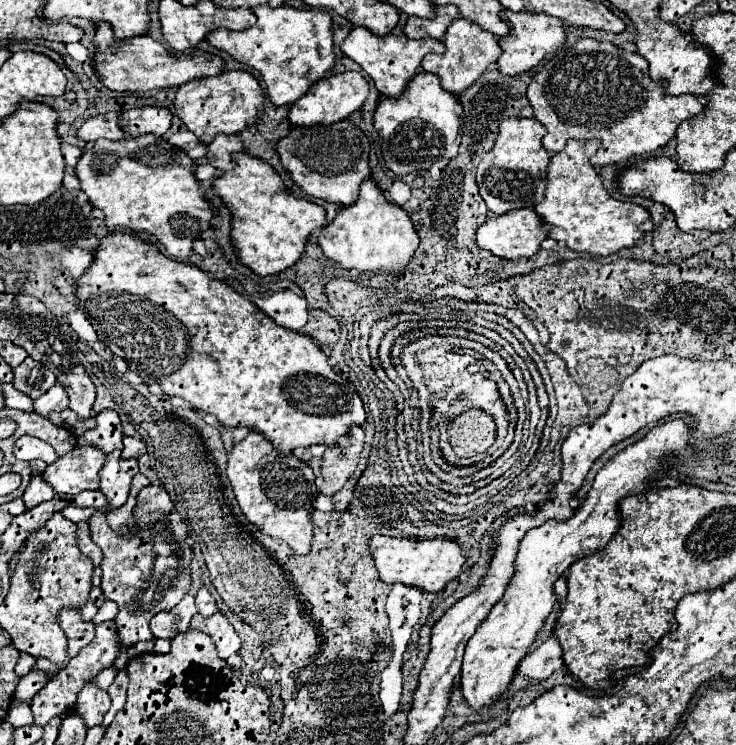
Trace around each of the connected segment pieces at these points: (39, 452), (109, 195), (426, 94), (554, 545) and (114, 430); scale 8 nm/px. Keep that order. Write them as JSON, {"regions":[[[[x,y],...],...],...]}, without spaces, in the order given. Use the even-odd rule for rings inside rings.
{"regions":[[[[20,437],[16,441],[16,447],[14,447],[14,455],[16,459],[26,459],[26,461],[32,461],[32,459],[42,459],[46,465],[54,463],[56,459],[56,453],[52,451],[52,447],[40,439],[34,439],[34,437]]],[[[140,135],[122,141],[100,139],[88,143],[82,157],[78,159],[76,177],[80,181],[80,189],[88,195],[90,203],[104,211],[104,221],[110,231],[130,229],[134,233],[150,233],[166,247],[166,251],[174,259],[184,259],[192,255],[192,241],[198,239],[200,233],[210,227],[210,221],[214,217],[212,209],[208,207],[208,201],[198,189],[198,181],[192,167],[194,161],[182,149],[172,147],[166,139],[156,135]]],[[[420,71],[414,75],[398,99],[382,99],[374,111],[374,127],[382,139],[382,157],[386,167],[404,177],[412,171],[428,169],[440,159],[452,159],[458,153],[462,125],[462,105],[456,95],[440,87],[440,79]]],[[[668,421],[668,423],[660,423],[654,429],[648,431],[648,435],[644,439],[640,439],[638,443],[630,445],[628,449],[620,451],[618,455],[614,455],[598,473],[594,479],[594,485],[588,493],[588,497],[584,499],[584,503],[576,509],[576,515],[572,515],[566,521],[546,521],[544,525],[532,529],[526,533],[526,537],[520,543],[520,551],[516,555],[516,575],[512,577],[504,597],[492,607],[490,615],[484,619],[484,623],[476,629],[476,633],[472,635],[472,639],[466,645],[466,653],[464,653],[464,663],[462,663],[462,673],[460,673],[460,689],[464,693],[466,703],[472,709],[482,709],[492,705],[494,701],[498,701],[504,691],[510,687],[510,681],[522,661],[522,657],[530,651],[530,645],[536,637],[536,633],[540,631],[542,623],[546,621],[546,617],[550,615],[554,603],[556,603],[556,595],[552,591],[554,581],[564,575],[568,571],[568,567],[572,563],[576,563],[580,557],[592,555],[594,551],[600,551],[616,533],[616,495],[626,497],[630,493],[640,493],[642,489],[646,489],[646,485],[652,481],[652,471],[662,471],[664,469],[664,455],[672,453],[676,457],[694,457],[694,451],[688,447],[690,441],[690,427],[682,421]]],[[[102,411],[96,415],[96,427],[78,437],[78,445],[98,447],[104,453],[122,449],[122,425],[116,411]]]]}

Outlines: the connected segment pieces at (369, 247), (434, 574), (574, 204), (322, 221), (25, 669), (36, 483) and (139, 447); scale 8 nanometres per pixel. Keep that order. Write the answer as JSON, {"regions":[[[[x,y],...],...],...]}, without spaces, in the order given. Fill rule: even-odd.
{"regions":[[[[366,179],[360,185],[358,201],[340,209],[334,221],[322,229],[318,245],[328,259],[340,263],[346,269],[380,273],[404,269],[418,247],[418,233],[414,231],[408,213],[402,207],[388,203],[378,185],[372,179]]],[[[374,535],[368,541],[372,559],[378,569],[378,577],[384,583],[404,583],[410,587],[418,587],[428,593],[438,593],[446,583],[456,579],[464,565],[464,555],[460,545],[450,539],[400,539],[400,537],[384,537]]],[[[596,139],[594,141],[568,141],[566,147],[552,155],[548,163],[548,183],[544,201],[534,207],[538,217],[548,223],[550,237],[556,241],[564,241],[570,249],[608,257],[624,247],[634,247],[644,231],[642,225],[650,219],[650,213],[634,203],[624,203],[612,199],[602,181],[600,175],[596,175],[596,169],[590,165],[590,157],[598,151]]],[[[240,153],[234,161],[236,167],[216,177],[212,183],[214,193],[224,201],[232,215],[232,247],[238,261],[256,275],[266,277],[280,273],[300,259],[310,233],[326,225],[326,213],[320,205],[286,191],[280,175],[262,159]]],[[[22,653],[20,659],[18,659],[18,663],[16,663],[16,669],[14,669],[16,675],[18,675],[18,677],[24,677],[26,673],[30,673],[32,663],[36,663],[36,657],[32,657],[32,655],[28,655],[28,653]]],[[[34,475],[30,485],[26,487],[26,491],[22,495],[26,511],[36,507],[36,505],[40,505],[40,503],[44,503],[44,501],[50,501],[52,497],[54,497],[54,489],[48,483],[44,483],[42,475]]],[[[124,437],[124,451],[122,451],[122,457],[124,459],[138,459],[146,453],[146,445],[144,441],[140,439],[134,439],[134,437]]]]}

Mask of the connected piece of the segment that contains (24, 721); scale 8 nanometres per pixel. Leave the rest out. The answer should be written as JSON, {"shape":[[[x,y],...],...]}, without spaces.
{"shape":[[[14,699],[12,701],[12,707],[8,709],[8,715],[6,715],[6,721],[12,723],[14,727],[24,727],[24,725],[32,725],[32,711],[28,707],[26,701],[20,701],[20,699]]]}

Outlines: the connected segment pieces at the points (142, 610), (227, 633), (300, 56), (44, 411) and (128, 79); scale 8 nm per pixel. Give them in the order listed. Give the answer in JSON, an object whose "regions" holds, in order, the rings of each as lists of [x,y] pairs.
{"regions":[[[[148,485],[142,489],[140,499],[142,501],[138,513],[134,513],[138,523],[136,535],[114,535],[102,513],[96,513],[90,519],[92,541],[104,553],[100,563],[102,593],[106,599],[118,605],[118,613],[114,617],[116,631],[120,635],[120,655],[114,663],[116,669],[124,669],[128,665],[128,647],[138,641],[150,641],[154,637],[148,627],[150,619],[160,611],[170,611],[176,607],[184,593],[190,589],[190,561],[194,553],[186,543],[188,529],[174,509],[168,491],[160,485]]],[[[220,611],[214,613],[212,617],[206,617],[202,621],[202,625],[190,625],[190,629],[196,629],[196,631],[202,631],[202,633],[210,635],[216,649],[218,649],[220,659],[228,659],[230,655],[238,653],[238,649],[240,649],[238,633],[234,631],[230,621]]],[[[288,5],[272,7],[254,7],[256,25],[246,31],[228,31],[216,29],[206,35],[206,41],[226,51],[234,61],[240,61],[248,67],[254,67],[266,85],[268,99],[274,105],[292,105],[304,95],[318,79],[330,75],[334,67],[334,49],[332,49],[332,19],[326,9],[294,9]]],[[[56,383],[52,389],[48,389],[42,397],[34,401],[34,411],[38,415],[48,415],[52,411],[62,411],[68,407],[68,395],[60,383]]],[[[104,21],[96,23],[96,35],[94,35],[94,45],[96,45],[96,57],[94,57],[94,69],[98,79],[112,91],[152,91],[152,89],[162,89],[162,87],[180,87],[192,79],[198,77],[210,77],[218,75],[224,67],[222,59],[212,55],[210,59],[198,59],[190,57],[184,53],[172,53],[164,49],[158,41],[154,41],[148,35],[138,35],[132,39],[124,41],[114,41],[112,27]]]]}

